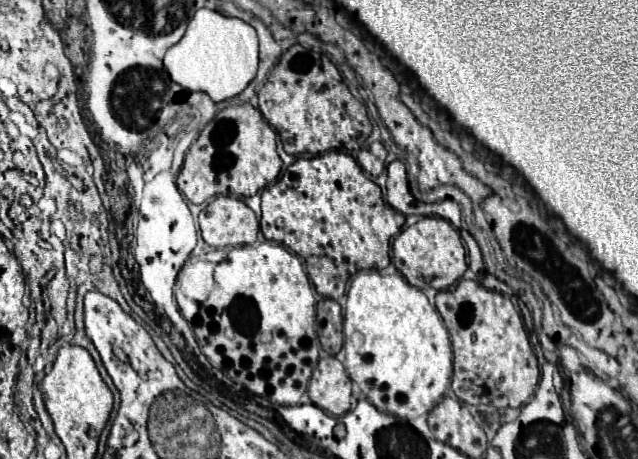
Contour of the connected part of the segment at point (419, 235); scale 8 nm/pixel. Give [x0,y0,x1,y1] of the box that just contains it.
[392,217,466,289]

